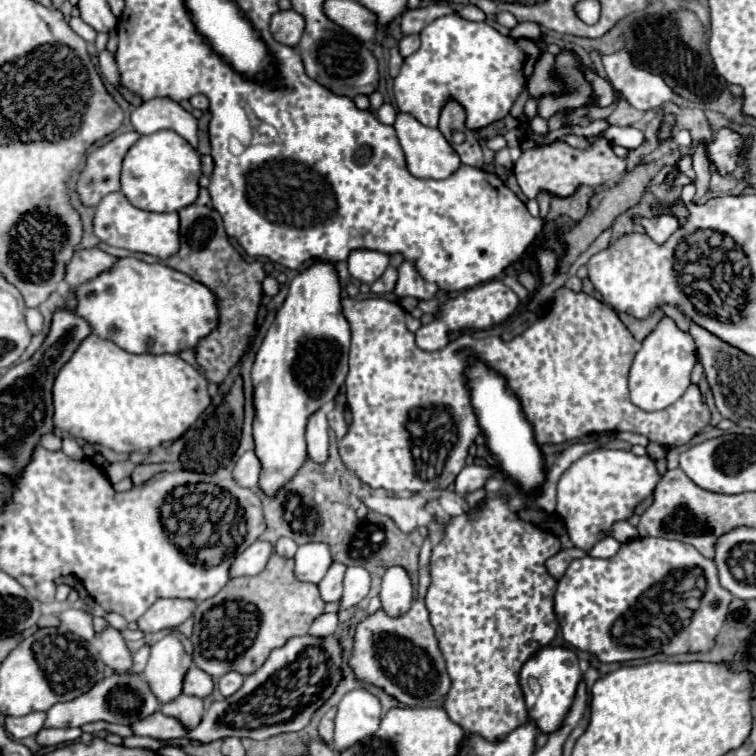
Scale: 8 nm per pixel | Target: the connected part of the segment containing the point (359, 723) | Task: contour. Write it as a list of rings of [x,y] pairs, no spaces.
[[[365,688],[349,692],[339,702],[333,748],[341,752],[359,742],[361,738],[373,734],[379,728],[379,720],[381,720],[381,702],[375,694],[371,694]]]

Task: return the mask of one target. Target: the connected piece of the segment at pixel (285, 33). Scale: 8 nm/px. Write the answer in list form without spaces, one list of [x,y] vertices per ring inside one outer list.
[[[281,10],[271,18],[273,38],[287,46],[295,46],[301,40],[303,28],[305,28],[305,20],[295,10],[287,10],[287,12]]]

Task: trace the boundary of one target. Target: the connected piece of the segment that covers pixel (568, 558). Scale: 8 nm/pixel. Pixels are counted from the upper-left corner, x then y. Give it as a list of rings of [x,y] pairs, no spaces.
[[[579,548],[561,550],[559,554],[555,554],[553,558],[547,560],[547,570],[549,570],[549,574],[551,574],[555,580],[559,580],[559,578],[565,574],[567,566],[569,566],[573,560],[583,558],[583,556],[587,556],[587,552],[583,552],[583,550],[579,550]]]

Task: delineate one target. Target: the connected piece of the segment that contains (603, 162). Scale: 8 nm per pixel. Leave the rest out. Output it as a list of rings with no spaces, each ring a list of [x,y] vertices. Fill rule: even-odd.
[[[603,136],[595,138],[595,142],[585,150],[573,148],[561,140],[539,144],[531,138],[525,138],[521,148],[523,148],[523,154],[515,162],[513,172],[527,198],[535,198],[539,192],[549,192],[551,196],[565,198],[565,196],[571,196],[579,186],[601,186],[607,182],[615,182],[627,168],[627,162],[615,156],[611,142]]]

